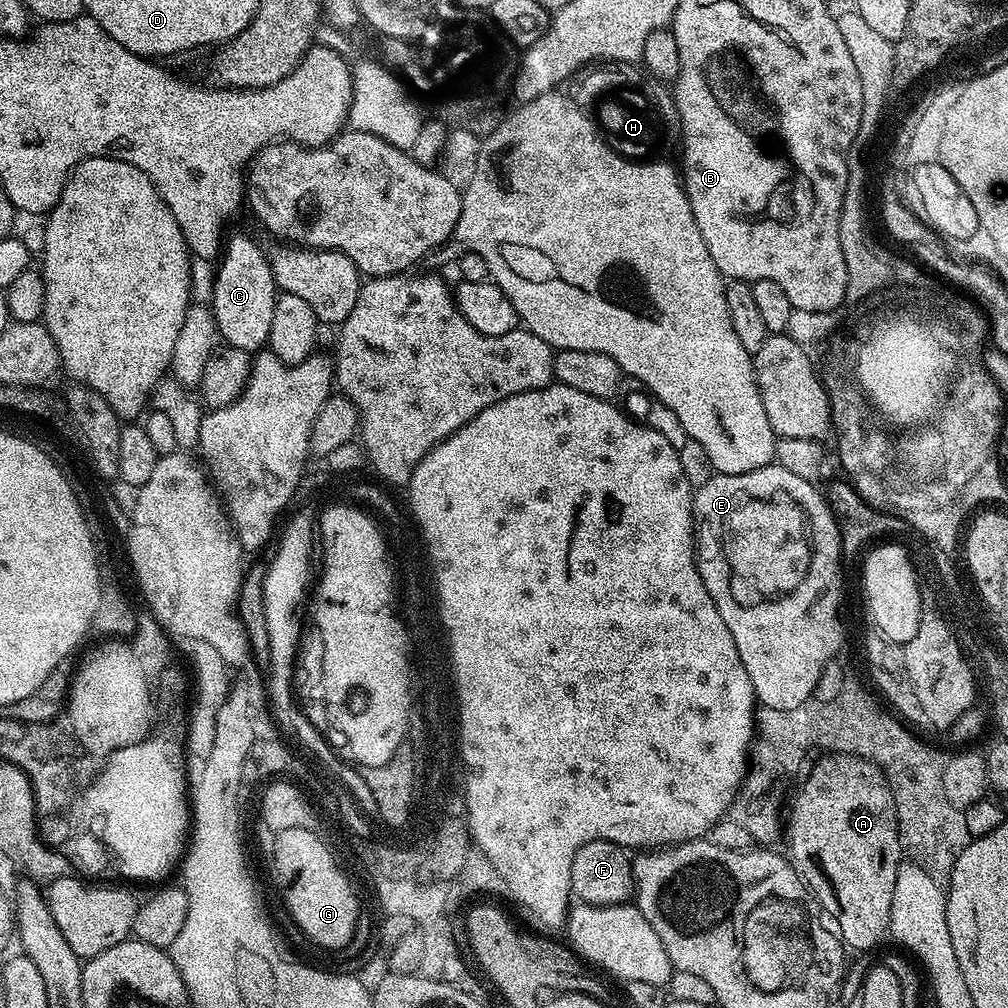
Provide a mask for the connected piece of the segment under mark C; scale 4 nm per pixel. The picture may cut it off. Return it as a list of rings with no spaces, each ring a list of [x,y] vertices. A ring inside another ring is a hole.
[[[229,235],[219,257],[220,269],[212,284],[210,307],[216,319],[219,339],[229,348],[255,354],[268,343],[270,322],[274,322],[274,306],[278,289],[269,257],[248,236]]]

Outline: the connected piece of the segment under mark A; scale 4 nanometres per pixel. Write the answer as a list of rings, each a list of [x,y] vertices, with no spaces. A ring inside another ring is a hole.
[[[827,754],[821,755],[812,765],[809,776],[799,785],[800,793],[792,804],[792,817],[786,820],[786,840],[788,836],[788,849],[786,855],[792,862],[793,868],[801,880],[808,885],[808,891],[812,893],[817,904],[829,917],[836,919],[835,927],[844,944],[852,940],[847,946],[852,950],[872,948],[888,932],[888,919],[890,918],[890,906],[894,894],[894,882],[902,861],[896,857],[896,836],[892,832],[892,800],[888,800],[888,788],[884,788],[884,780],[880,780],[880,772],[876,768],[868,768],[868,764],[860,764],[860,760],[832,760]]]

